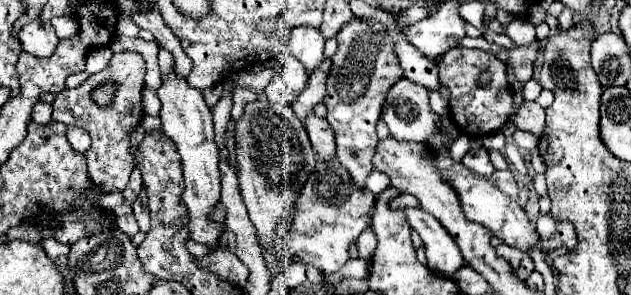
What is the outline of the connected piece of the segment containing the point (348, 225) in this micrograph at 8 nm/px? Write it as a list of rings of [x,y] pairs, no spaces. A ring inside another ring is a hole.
[[[336,159],[318,161],[296,201],[294,227],[288,233],[288,239],[284,237],[284,243],[298,259],[314,265],[324,275],[336,273],[348,261],[348,245],[368,227],[372,205],[374,195],[366,189],[356,189],[348,171]]]

